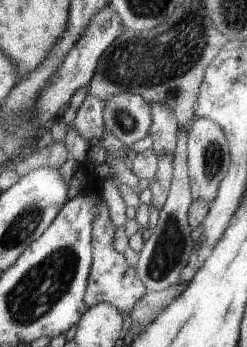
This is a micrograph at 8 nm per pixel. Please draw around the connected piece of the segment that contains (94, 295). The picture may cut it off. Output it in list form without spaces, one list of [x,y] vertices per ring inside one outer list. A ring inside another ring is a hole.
[[[102,197],[99,206],[97,206],[97,210],[100,210],[100,212],[97,213],[95,224],[93,225],[93,264],[92,273],[88,276],[88,288],[85,293],[85,302],[89,308],[107,303],[111,306],[116,306],[117,310],[125,311],[125,314],[128,316],[135,308],[137,302],[139,302],[148,291],[147,288],[143,286],[143,282],[141,282],[139,276],[137,276],[137,272],[135,272],[135,270],[125,262],[125,258],[113,248],[113,232],[115,232],[115,228],[113,228],[113,222],[107,204],[105,204],[105,200],[103,200]]]

